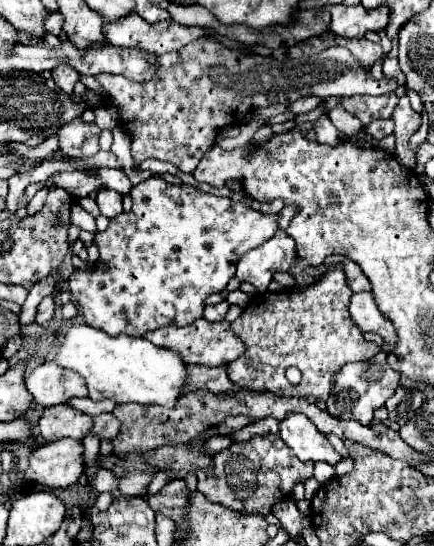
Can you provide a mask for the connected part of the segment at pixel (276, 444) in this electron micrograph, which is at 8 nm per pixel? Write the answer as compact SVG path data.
M278 435L252 437L216 453L214 467L198 471L198 491L232 511L268 515L272 505L286 499L296 483L312 477L312 469L314 463L302 463L296 459L292 449Z

